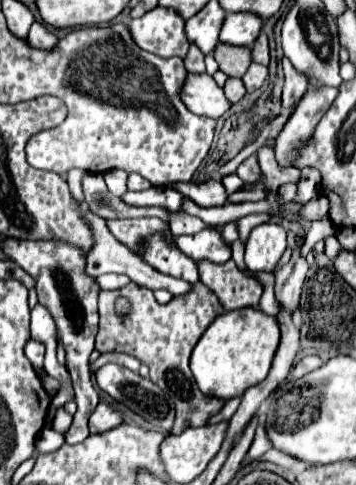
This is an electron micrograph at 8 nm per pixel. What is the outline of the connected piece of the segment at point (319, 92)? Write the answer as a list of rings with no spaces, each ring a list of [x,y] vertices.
[[[329,85],[307,89],[307,93],[297,103],[291,119],[285,123],[283,131],[277,137],[275,155],[281,165],[293,165],[293,159],[297,157],[297,149],[313,133],[313,127],[319,123],[321,115],[325,115],[325,111],[331,107],[335,97],[337,97],[337,89]]]

